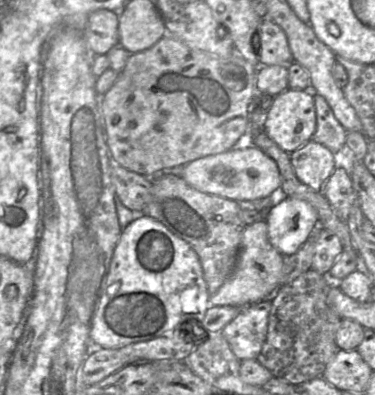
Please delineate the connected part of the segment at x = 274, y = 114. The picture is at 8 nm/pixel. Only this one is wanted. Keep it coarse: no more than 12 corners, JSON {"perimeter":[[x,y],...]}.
{"perimeter":[[314,93],[274,97],[264,132],[289,154],[316,130]]}

